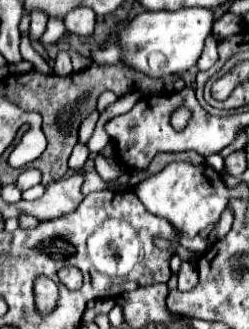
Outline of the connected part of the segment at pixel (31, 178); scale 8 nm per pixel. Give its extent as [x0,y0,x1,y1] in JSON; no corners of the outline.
[16,169,40,191]

